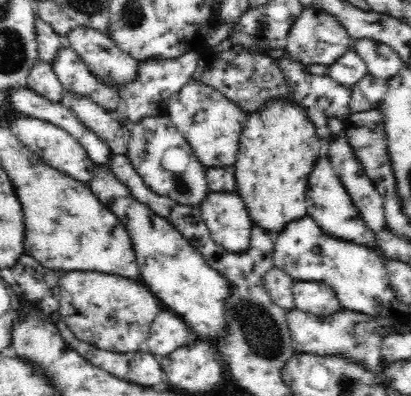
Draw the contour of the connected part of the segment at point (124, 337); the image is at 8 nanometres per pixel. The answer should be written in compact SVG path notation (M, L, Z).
M91 271L64 272L64 275L59 279L56 289L56 295L59 298L59 308L57 310L60 320L72 330L77 339L90 345L96 345L98 349L104 349L112 353L140 351L140 345L148 337L150 323L160 313L160 301L144 285L140 285L140 283L142 283L141 280L108 273Z

